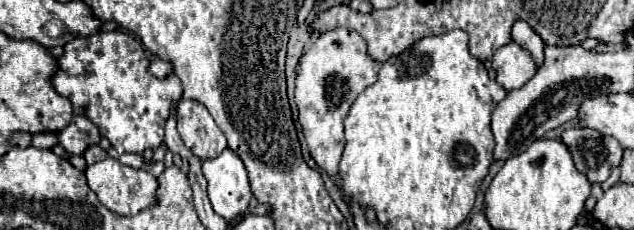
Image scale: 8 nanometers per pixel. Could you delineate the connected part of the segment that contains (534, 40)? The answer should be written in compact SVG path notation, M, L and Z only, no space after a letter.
M517 19L517 21L513 23L511 37L513 37L513 41L515 41L515 43L519 43L521 47L525 47L525 49L533 55L533 59L535 59L535 63L537 63L537 65L541 65L545 43L543 43L543 39L541 39L541 37L539 37L531 27L529 27L529 23L525 23L525 21Z

